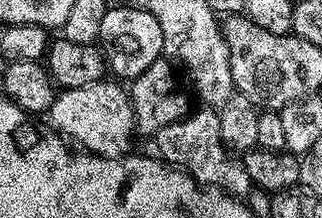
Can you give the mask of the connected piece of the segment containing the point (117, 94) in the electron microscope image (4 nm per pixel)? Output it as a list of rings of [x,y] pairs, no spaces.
[[[113,80],[87,84],[83,88],[61,90],[47,113],[48,125],[66,139],[78,142],[82,151],[101,158],[120,158],[130,153],[129,141],[135,138],[133,104],[126,87]]]

